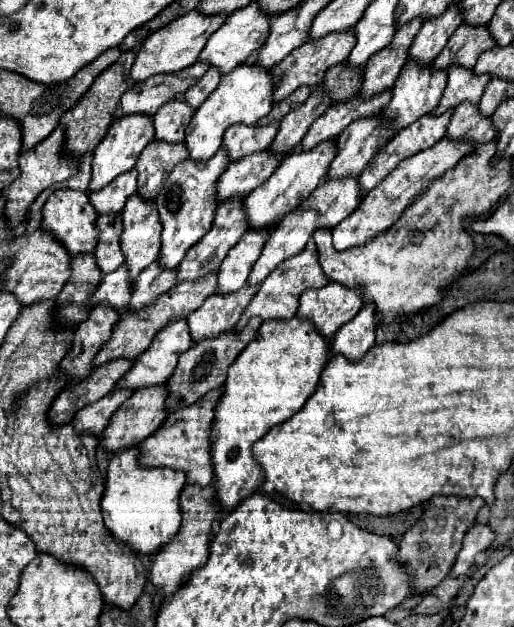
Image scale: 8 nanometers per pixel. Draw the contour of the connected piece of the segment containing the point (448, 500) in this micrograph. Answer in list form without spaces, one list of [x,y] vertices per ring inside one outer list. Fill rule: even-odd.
[[[434,496],[422,518],[404,534],[404,538],[400,540],[398,558],[412,576],[412,586],[418,590],[418,594],[422,594],[422,590],[438,586],[446,578],[456,554],[462,548],[462,538],[466,530],[476,522],[476,514],[484,504],[484,498]]]

